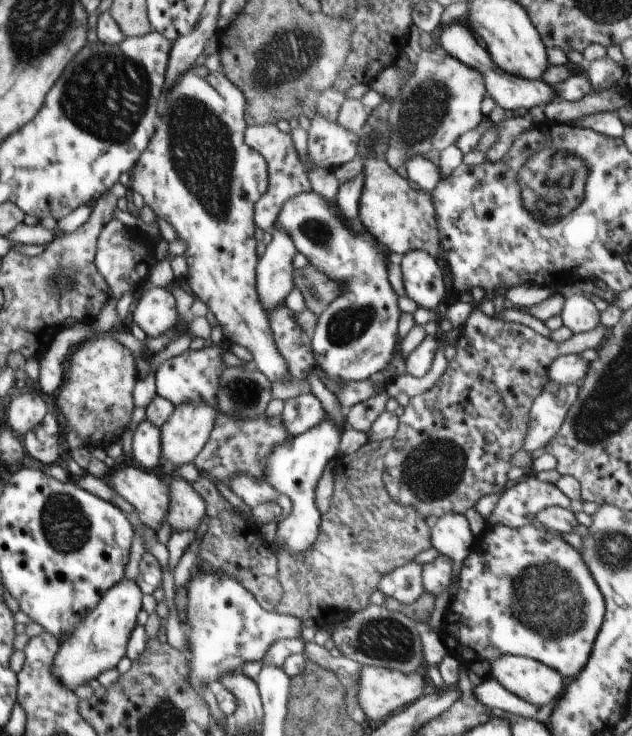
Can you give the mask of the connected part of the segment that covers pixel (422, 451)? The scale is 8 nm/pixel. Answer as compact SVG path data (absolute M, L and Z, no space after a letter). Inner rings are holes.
M475 309L462 325L462 334L458 342L456 342L456 355L452 360L448 361L448 368L444 374L434 383L430 390L426 390L422 394L411 397L409 404L404 407L404 413L399 417L399 425L396 434L393 436L392 448L385 454L385 466L383 474L383 482L386 492L390 494L390 498L402 506L412 506L418 514L422 514L427 520L440 518L446 513L464 514L468 508L476 506L478 500L486 494L501 494L508 487L510 481L508 479L508 471L512 465L510 460L518 450L524 446L524 438L528 436L529 412L535 398L540 396L544 386L549 382L548 368L550 364L564 355L579 355L587 349L598 349L603 341L608 337L611 328L600 323L592 332L584 334L573 334L570 339L558 343L554 340L542 336L524 326L515 322L504 322L503 320L492 318L480 310Z

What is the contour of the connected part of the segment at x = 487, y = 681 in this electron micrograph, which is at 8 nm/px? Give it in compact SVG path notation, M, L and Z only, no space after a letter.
M484 677L484 680L474 687L474 698L478 698L484 706L488 706L490 709L497 708L504 712L510 712L510 714L530 718L530 720L538 720L540 708L510 694L500 682L496 682L490 677Z

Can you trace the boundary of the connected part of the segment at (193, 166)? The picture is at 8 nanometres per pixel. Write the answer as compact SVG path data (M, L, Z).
M194 65L174 88L163 90L159 118L148 148L140 154L132 170L131 192L138 192L144 204L154 210L157 218L164 218L174 226L178 240L186 242L183 254L188 272L183 281L195 298L207 303L216 316L225 341L240 345L252 354L252 365L266 375L270 382L291 380L288 366L278 352L267 313L256 292L256 269L260 258L256 252L253 219L255 204L266 192L269 172L264 156L244 142L246 99L242 91L223 73L212 72L203 65Z

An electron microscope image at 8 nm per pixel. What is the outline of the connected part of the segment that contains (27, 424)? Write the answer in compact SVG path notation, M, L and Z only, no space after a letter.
M32 386L22 390L18 396L10 398L5 409L6 418L8 418L6 422L18 434L24 434L24 436L28 434L30 428L38 426L49 411L42 394Z

